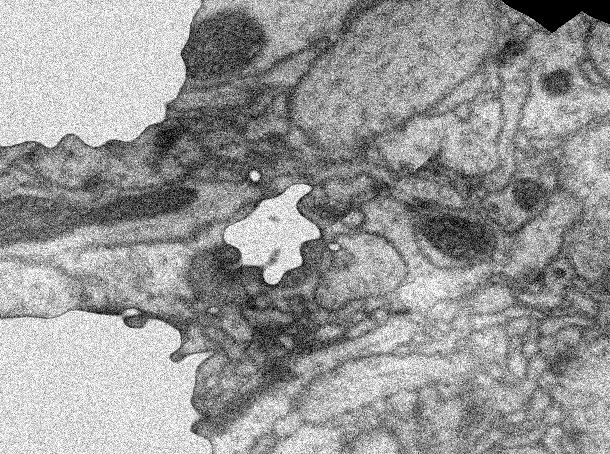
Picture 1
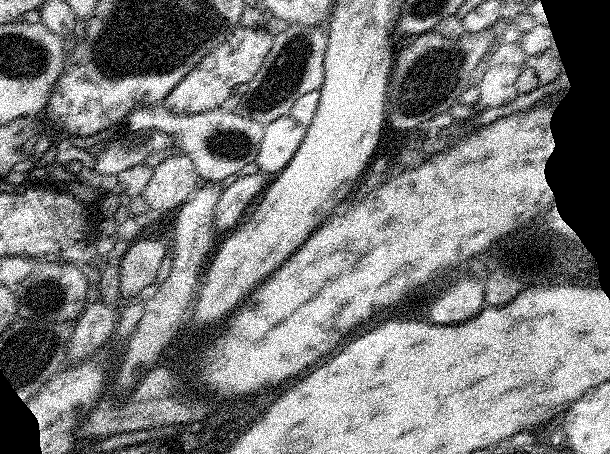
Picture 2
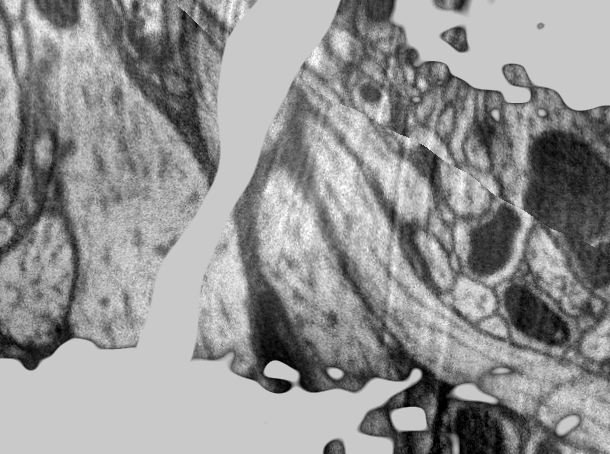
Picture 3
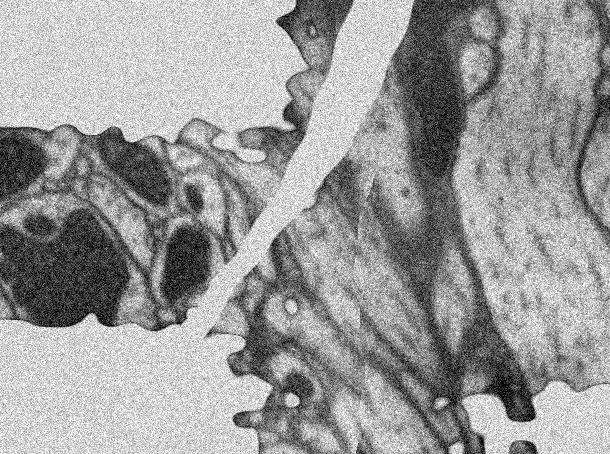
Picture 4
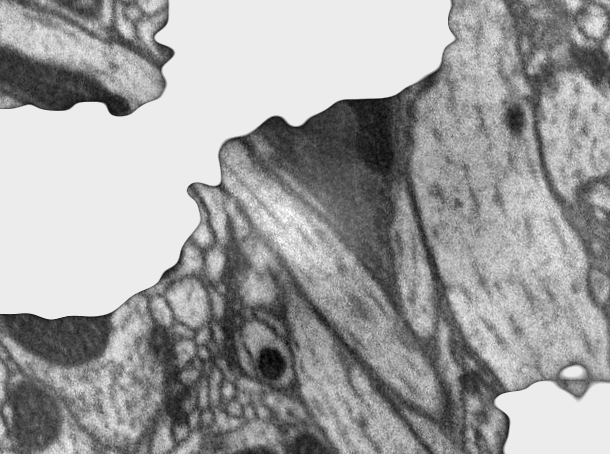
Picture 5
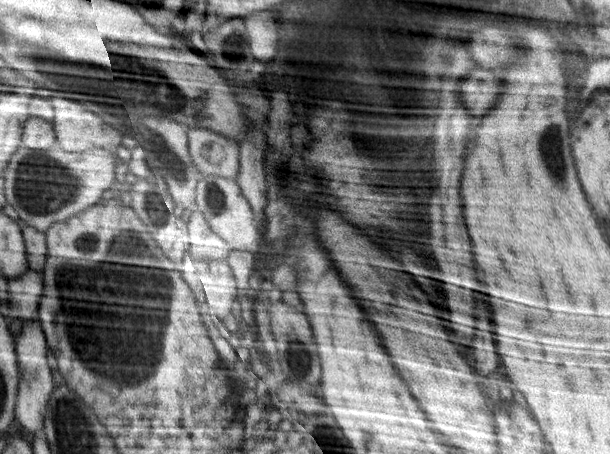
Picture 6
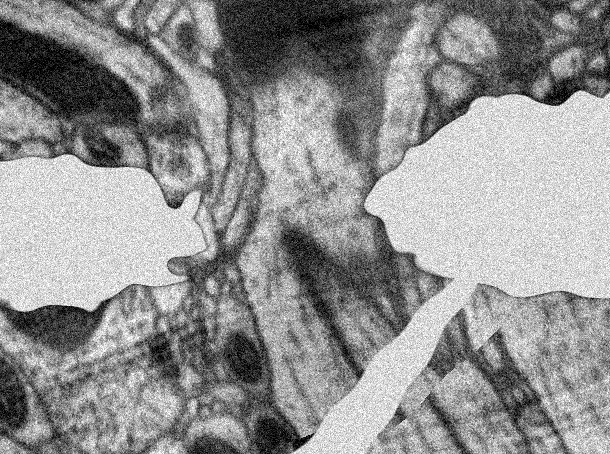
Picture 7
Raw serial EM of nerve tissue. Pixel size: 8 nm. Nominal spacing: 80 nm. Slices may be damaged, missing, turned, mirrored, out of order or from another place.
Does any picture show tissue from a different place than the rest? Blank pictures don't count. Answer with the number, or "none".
1

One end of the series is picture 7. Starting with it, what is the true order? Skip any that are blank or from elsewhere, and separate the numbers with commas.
7, 6, 5, 4, 3, 2

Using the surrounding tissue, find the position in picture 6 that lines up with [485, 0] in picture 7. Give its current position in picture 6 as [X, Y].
[525, 8]

